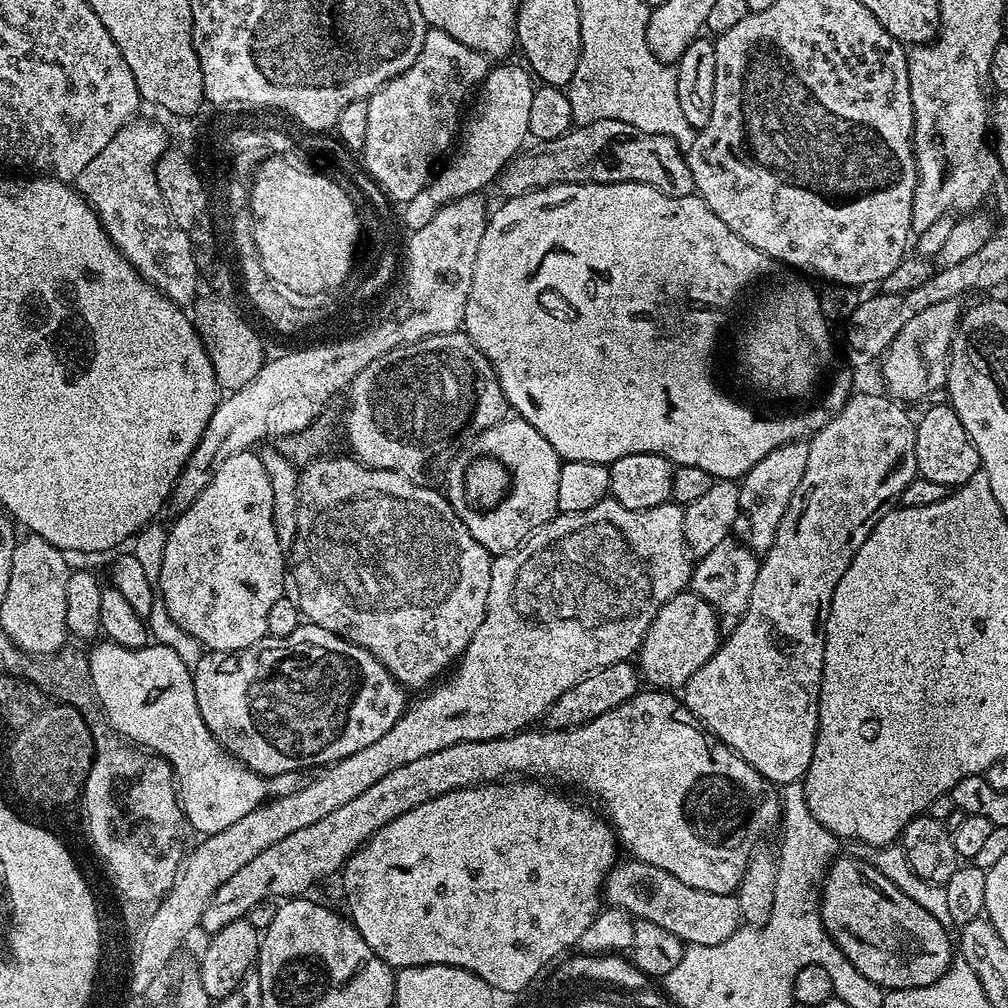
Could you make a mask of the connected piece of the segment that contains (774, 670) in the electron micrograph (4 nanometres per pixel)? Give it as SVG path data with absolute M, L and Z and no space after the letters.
M860 392L856 396L855 393L849 395L844 401L843 408L828 420L826 426L822 426L820 432L808 440L810 458L806 458L806 474L802 474L802 482L798 482L798 490L794 490L790 498L790 506L786 506L786 514L778 526L774 542L767 552L763 553L758 578L754 578L754 590L750 590L750 602L741 614L738 626L734 626L734 630L723 637L720 647L708 659L706 666L694 670L694 674L685 682L682 689L682 699L689 713L707 731L720 739L728 748L733 748L746 762L750 762L750 766L754 766L754 770L758 770L758 774L762 774L774 785L783 786L803 781L805 774L808 773L810 762L814 758L816 731L820 729L818 710L820 709L820 683L824 673L824 624L828 621L830 602L834 598L834 586L838 586L842 574L846 574L846 566L850 566L862 542L870 538L870 530L874 530L874 526L882 522L887 512L897 507L900 495L906 490L906 486L909 486L910 482L918 476L914 454L916 425L913 417L908 417L907 410L909 409L903 403L897 402L888 394L879 396L876 392Z

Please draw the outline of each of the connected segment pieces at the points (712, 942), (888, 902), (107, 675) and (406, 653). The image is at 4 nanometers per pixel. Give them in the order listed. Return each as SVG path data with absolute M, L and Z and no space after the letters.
M632 858L617 863L604 882L603 899L635 919L657 923L687 945L716 946L725 942L742 924L737 898L733 893L712 894L679 881L652 863Z
M863 858L832 860L822 883L820 916L842 954L870 982L883 990L930 986L946 974L954 959L954 940L930 910L906 898L886 874Z
M111 642L103 643L97 643L97 648L87 653L90 678L93 679L97 700L109 724L124 739L168 761L176 775L180 806L191 831L193 828L194 831L200 832L199 834L212 836L218 830L226 830L226 826L234 826L238 818L246 818L250 810L254 810L269 798L294 794L312 781L313 773L308 770L287 772L265 779L246 767L238 757L230 755L216 741L214 734L210 734L206 722L202 722L202 714L198 714L198 698L194 698L192 670L186 667L174 650L155 642L149 643L146 648L127 648Z
M325 454L314 463L303 465L300 473L298 534L294 534L294 542L290 549L290 580L291 583L292 580L296 583L294 596L298 601L299 611L307 623L322 626L322 630L330 630L343 640L354 642L370 654L374 654L374 658L378 658L378 662L382 662L382 666L386 666L386 670L390 670L392 677L405 689L427 689L433 681L443 677L459 661L464 655L466 646L470 646L470 638L474 638L478 626L482 626L482 618L486 614L486 598L490 594L493 553L487 552L482 542L478 542L474 534L466 530L462 518L458 518L443 491L435 492L432 488L423 488L420 482L411 476L405 476L403 472L370 468L348 454L332 455Z

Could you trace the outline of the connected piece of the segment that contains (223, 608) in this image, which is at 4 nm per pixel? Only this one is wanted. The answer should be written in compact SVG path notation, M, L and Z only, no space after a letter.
M249 450L226 458L226 462L222 462L222 466L218 466L218 474L214 474L210 486L206 486L206 490L202 490L202 494L198 494L194 506L190 506L171 522L173 524L172 529L168 532L168 541L162 545L163 559L158 585L159 599L164 600L170 618L177 623L178 627L196 638L197 642L205 649L213 652L237 652L263 640L268 635L266 617L270 614L270 606L274 606L274 602L278 602L278 598L285 595L286 592L286 588L284 588L284 580L286 584L286 552L280 547L278 534L274 534L274 493L270 490L270 477L266 474L259 455L255 451Z

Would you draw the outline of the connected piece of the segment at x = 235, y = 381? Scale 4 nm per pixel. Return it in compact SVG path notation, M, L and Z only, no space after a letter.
M201 295L191 305L190 319L214 366L216 381L220 384L221 389L235 390L246 386L246 382L250 382L256 377L258 370L262 370L262 366L266 362L266 355L264 356L266 344L264 340L256 341L252 332L249 332L248 328L240 320L237 320L232 312L228 311L228 307L225 307L221 298L209 295Z

